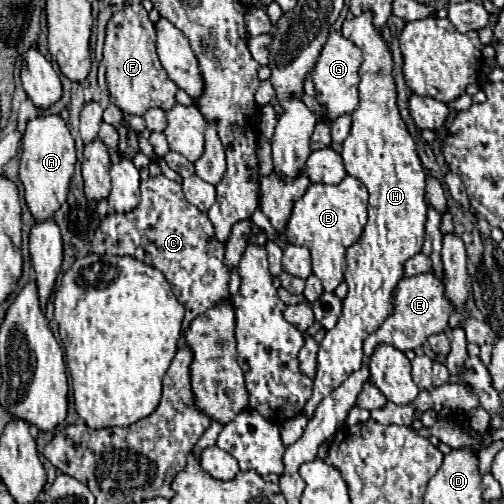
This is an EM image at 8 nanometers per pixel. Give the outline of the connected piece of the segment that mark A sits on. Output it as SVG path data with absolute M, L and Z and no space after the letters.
M41 112L37 118L27 122L23 140L21 140L21 166L19 178L25 188L25 200L35 216L35 220L49 220L53 218L55 210L69 192L69 182L75 170L75 144L69 134L67 122L59 114Z

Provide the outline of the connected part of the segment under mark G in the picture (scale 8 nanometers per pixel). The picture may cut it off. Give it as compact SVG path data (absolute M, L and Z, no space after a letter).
M335 30L329 34L329 38L317 58L317 64L311 70L311 78L315 84L315 98L327 106L331 120L335 120L341 114L351 114L357 108L357 104L359 104L357 86L359 86L361 60L363 60L361 50L351 40L347 40L343 34L335 32Z

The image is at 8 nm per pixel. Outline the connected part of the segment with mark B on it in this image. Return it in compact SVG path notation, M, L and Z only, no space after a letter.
M345 176L339 184L311 184L303 198L293 206L291 218L285 228L289 244L309 248L313 258L313 274L321 280L325 292L333 292L343 282L347 268L345 252L353 246L367 224L367 188L353 176Z

